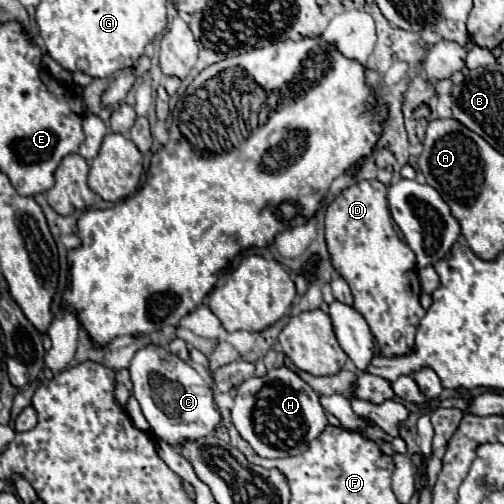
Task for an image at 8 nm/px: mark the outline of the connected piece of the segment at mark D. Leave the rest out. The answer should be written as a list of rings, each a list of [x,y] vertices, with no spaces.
[[[362,180],[346,188],[326,208],[326,246],[336,272],[348,282],[358,310],[384,356],[402,356],[414,348],[416,328],[426,314],[420,306],[416,256],[394,230],[386,204],[386,186]]]

